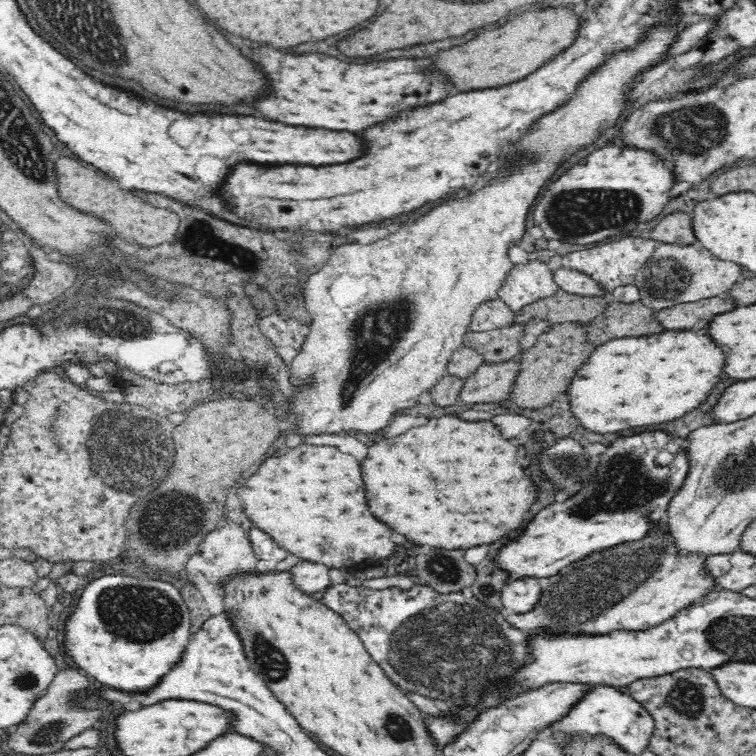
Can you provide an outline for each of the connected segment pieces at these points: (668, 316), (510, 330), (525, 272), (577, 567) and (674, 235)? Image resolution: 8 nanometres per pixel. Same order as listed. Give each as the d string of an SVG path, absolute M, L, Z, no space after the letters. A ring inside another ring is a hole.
M727 294L708 298L708 300L700 300L700 302L676 304L672 308L658 310L658 318L662 318L662 324L668 330L700 330L706 326L706 322L714 314L732 310L736 306L736 302L732 298Z
M522 324L488 331L468 330L463 337L463 345L478 350L485 362L503 362L520 357L524 331Z
M540 260L514 265L497 292L516 314L530 303L543 301L559 288L553 270Z
M660 518L650 520L656 522L647 524L650 530L644 538L599 550L576 561L576 564L573 563L572 566L562 569L556 576L539 579L544 586L544 593L539 603L526 614L505 613L506 623L510 628L523 632L534 631L536 626L546 626L549 630L561 631L562 634L564 632L578 634L579 631L585 631L586 634L606 634L608 630L646 630L658 626L687 606L700 601L703 596L721 588L718 579L707 566L708 554L682 550Z
M686 212L666 214L652 230L650 236L664 244L694 244L697 241L692 230L692 218Z

